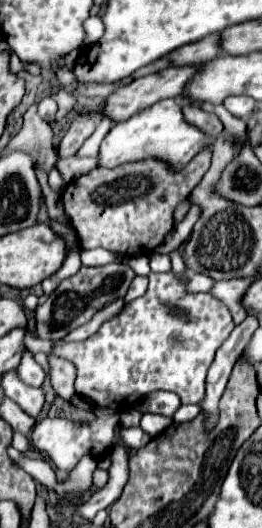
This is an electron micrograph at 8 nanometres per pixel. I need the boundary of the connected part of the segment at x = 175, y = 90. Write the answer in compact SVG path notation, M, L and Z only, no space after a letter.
M167 67L159 73L133 79L129 85L121 85L109 95L105 103L105 115L115 121L125 121L137 111L151 107L161 99L181 97L185 83L189 83L199 73L199 67Z

